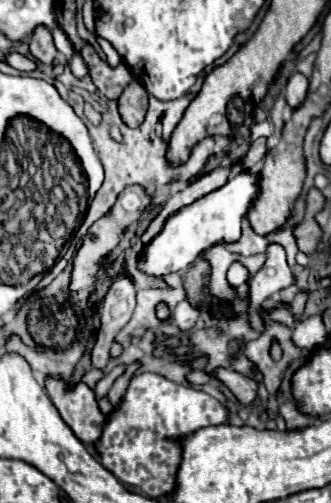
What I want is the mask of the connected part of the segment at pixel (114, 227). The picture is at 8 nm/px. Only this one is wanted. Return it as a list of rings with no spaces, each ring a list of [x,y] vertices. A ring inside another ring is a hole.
[[[129,186],[129,188],[125,188],[125,190],[119,194],[117,204],[113,206],[113,210],[111,210],[105,218],[97,220],[97,222],[89,228],[89,234],[85,236],[83,246],[79,248],[79,252],[77,252],[75,260],[73,260],[73,278],[71,278],[71,292],[73,292],[73,298],[71,298],[71,300],[73,300],[73,302],[75,302],[75,300],[85,300],[85,298],[89,296],[89,288],[91,288],[91,284],[93,284],[97,272],[101,270],[101,262],[103,262],[105,254],[111,252],[111,250],[121,242],[125,228],[127,228],[135,218],[139,218],[139,212],[141,212],[147,204],[149,204],[149,198],[145,196],[145,192],[143,192],[139,186]]]

